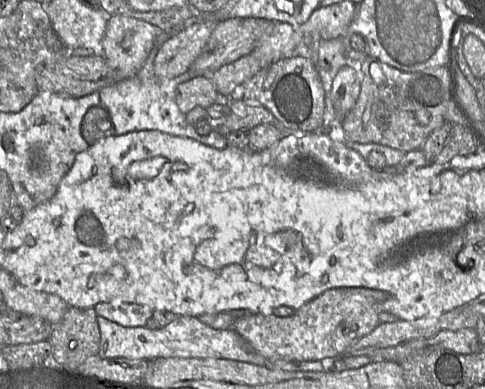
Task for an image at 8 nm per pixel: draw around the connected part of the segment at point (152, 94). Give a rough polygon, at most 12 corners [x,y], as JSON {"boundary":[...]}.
{"boundary":[[155,44],[141,70],[99,91],[116,135],[157,130],[228,147],[199,134],[176,103],[181,82],[157,77]]}

